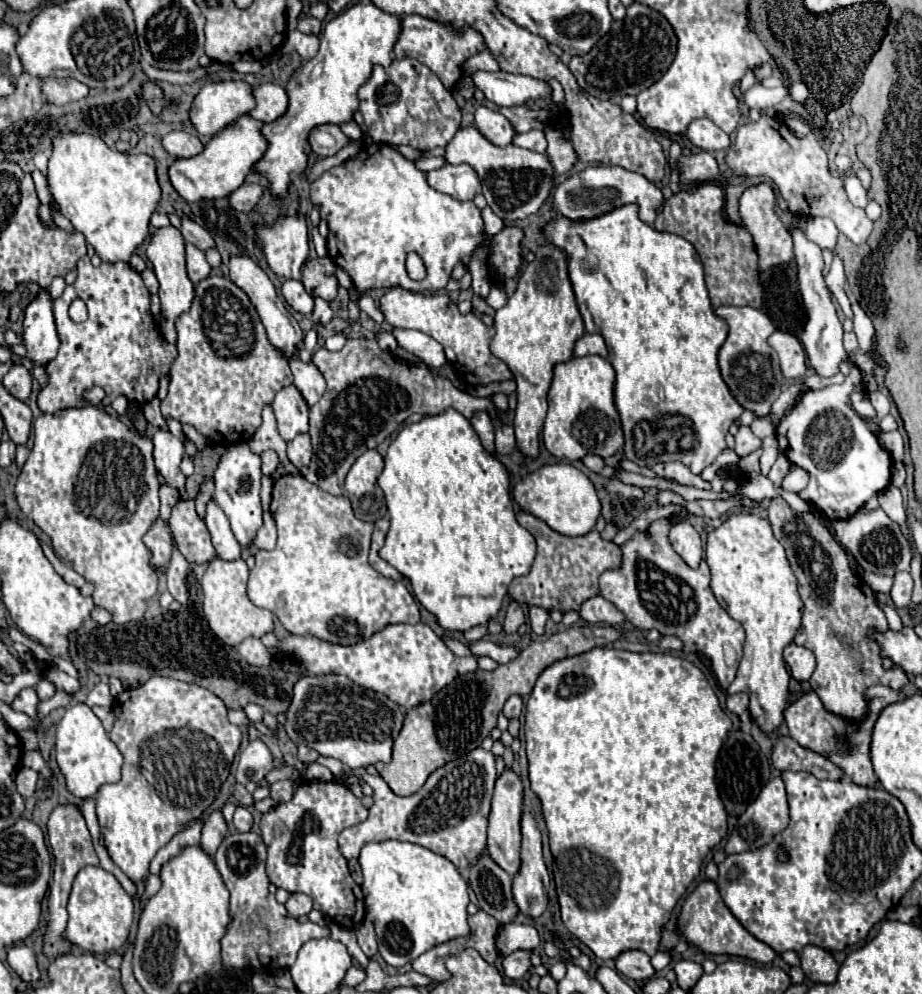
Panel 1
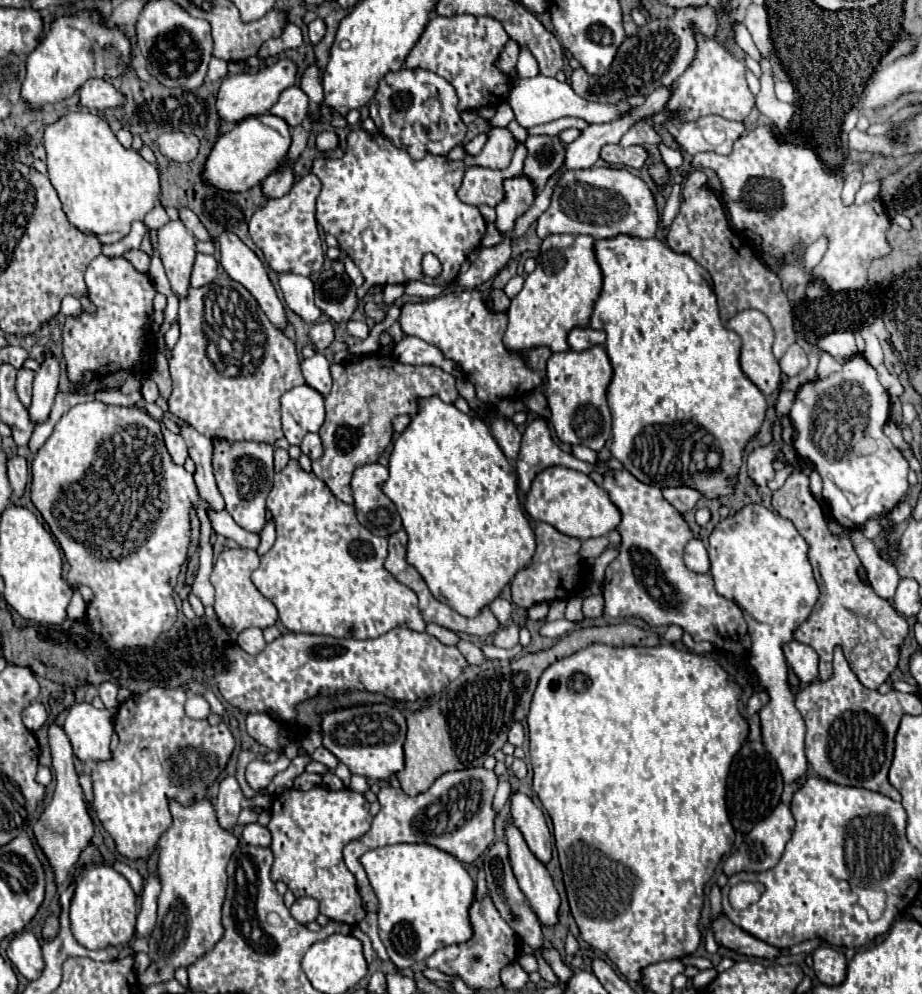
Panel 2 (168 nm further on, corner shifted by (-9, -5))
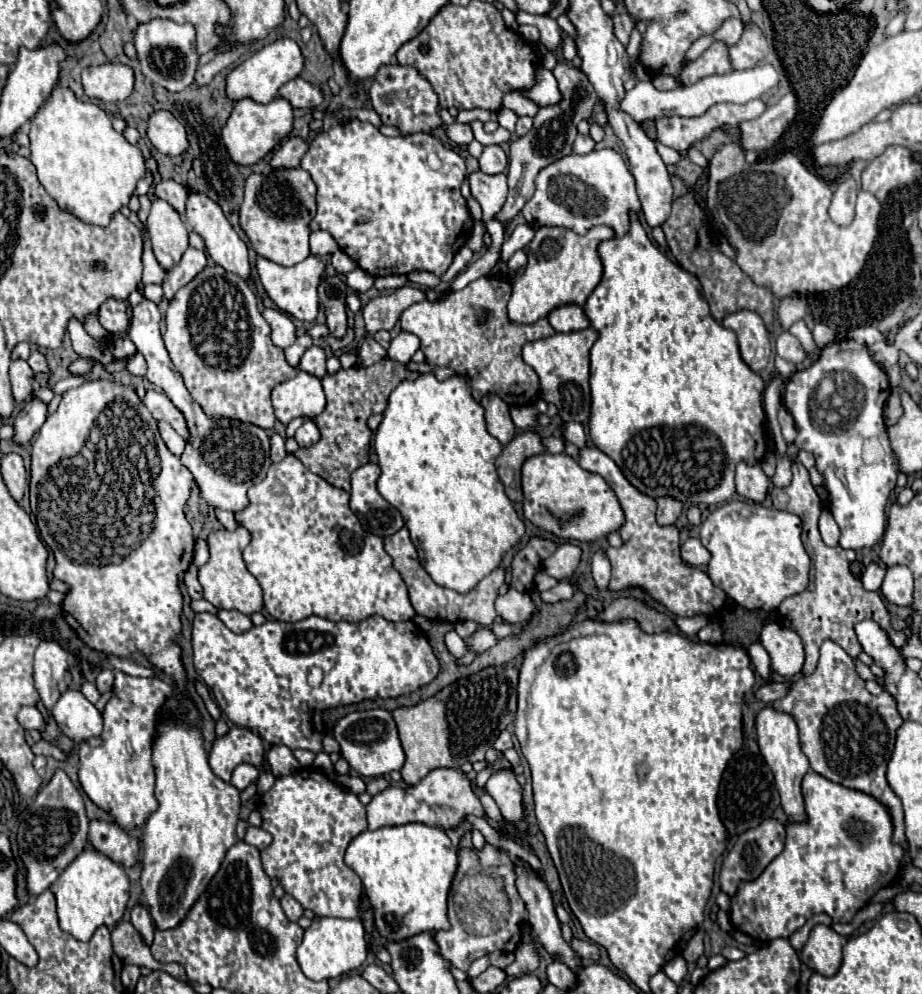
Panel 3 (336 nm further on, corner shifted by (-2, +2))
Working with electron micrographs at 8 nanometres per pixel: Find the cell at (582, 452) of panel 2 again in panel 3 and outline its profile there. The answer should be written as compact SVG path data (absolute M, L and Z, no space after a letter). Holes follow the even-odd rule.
M555 436L545 438L545 440L543 440L543 444L545 444L545 446L547 446L547 450L549 450L549 452L553 452L553 454L561 454L561 452L565 450L565 438L563 438L563 436L559 436L559 438L555 438Z

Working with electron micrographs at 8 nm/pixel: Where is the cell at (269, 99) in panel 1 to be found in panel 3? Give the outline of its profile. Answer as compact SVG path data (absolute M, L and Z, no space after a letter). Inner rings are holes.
M293 78L279 88L279 96L285 98L293 108L317 108L323 102L319 88L311 86L303 78Z

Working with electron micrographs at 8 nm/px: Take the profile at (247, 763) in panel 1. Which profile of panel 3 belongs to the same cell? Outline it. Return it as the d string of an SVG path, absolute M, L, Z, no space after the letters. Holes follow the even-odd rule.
M239 764L235 770L233 770L233 776L231 776L231 784L239 790L245 790L249 784L253 784L259 776L259 770L253 766L253 764Z

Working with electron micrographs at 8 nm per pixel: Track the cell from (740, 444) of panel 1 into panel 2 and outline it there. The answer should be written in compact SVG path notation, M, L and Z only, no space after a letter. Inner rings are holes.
M772 441L768 445L760 445L754 451L750 451L750 455L746 459L748 475L758 487L764 487L774 477L772 463L774 463L774 457L780 451L780 447L782 447L782 443Z

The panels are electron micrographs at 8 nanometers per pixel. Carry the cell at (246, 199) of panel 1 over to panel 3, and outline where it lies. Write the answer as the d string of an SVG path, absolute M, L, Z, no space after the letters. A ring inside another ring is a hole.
M287 138L271 158L273 168L297 168L299 160L307 152L307 142L301 138Z

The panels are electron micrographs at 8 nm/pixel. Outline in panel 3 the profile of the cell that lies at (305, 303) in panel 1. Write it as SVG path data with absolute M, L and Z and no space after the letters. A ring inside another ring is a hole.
M309 256L307 260L285 268L285 266L279 266L267 258L259 258L257 260L257 272L259 272L259 278L261 278L267 294L279 306L279 310L283 310L283 312L287 312L293 318L303 320L303 322L315 320L317 310L319 310L317 286L319 286L319 276L323 274L323 262L321 260L317 260L315 256Z

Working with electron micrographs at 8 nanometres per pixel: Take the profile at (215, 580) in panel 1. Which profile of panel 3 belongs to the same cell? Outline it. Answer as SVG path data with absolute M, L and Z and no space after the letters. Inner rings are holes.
M237 528L233 532L219 530L213 532L207 540L209 544L209 562L199 568L199 582L205 592L205 600L209 600L217 610L239 610L245 616L263 610L263 594L255 576L249 574L243 562L243 550L251 542L251 534L245 528Z

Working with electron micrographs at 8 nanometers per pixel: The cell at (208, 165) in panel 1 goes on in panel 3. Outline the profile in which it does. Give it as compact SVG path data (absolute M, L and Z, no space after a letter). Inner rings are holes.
M273 98L267 104L257 104L253 100L239 100L221 130L221 138L233 164L251 166L261 162L283 140L283 136L289 136L291 126L293 126L293 108L287 100Z

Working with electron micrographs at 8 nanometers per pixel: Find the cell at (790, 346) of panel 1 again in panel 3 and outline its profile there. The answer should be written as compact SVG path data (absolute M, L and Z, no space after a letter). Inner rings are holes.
M783 332L777 338L777 354L781 358L785 358L787 362L793 362L793 364L801 364L807 358L807 354L803 352L799 340L795 340L795 336L791 336L789 332Z

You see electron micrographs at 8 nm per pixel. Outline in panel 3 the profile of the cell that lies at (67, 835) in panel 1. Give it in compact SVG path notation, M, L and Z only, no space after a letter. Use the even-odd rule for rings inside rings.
M141 898L131 908L131 924L145 936L145 942L150 947L153 944L155 930L153 930L153 924L151 924L151 916L149 916L149 912L147 912L147 908L145 908Z

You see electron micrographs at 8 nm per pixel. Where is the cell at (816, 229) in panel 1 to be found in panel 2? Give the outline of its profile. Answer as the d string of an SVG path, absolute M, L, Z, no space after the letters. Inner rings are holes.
M818 239L816 243L812 243L812 245L806 249L804 259L806 259L808 269L812 269L812 267L814 267L814 265L816 265L816 263L822 259L824 251L826 251L826 239Z

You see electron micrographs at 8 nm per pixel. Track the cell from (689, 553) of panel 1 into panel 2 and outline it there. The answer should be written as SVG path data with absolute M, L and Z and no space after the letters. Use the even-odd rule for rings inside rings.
M692 539L684 549L684 563L694 573L708 573L710 571L710 559L704 543L700 539Z

